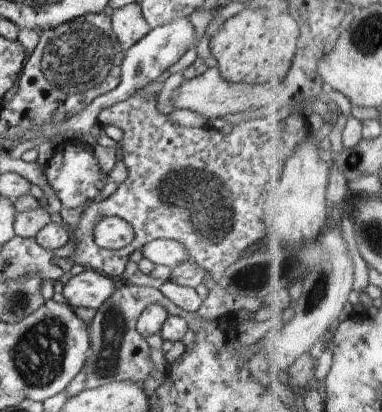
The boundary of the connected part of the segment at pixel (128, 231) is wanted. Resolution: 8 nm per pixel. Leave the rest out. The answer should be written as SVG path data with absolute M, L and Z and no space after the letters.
M105 216L94 229L94 242L100 247L118 250L135 239L134 228L118 216Z

